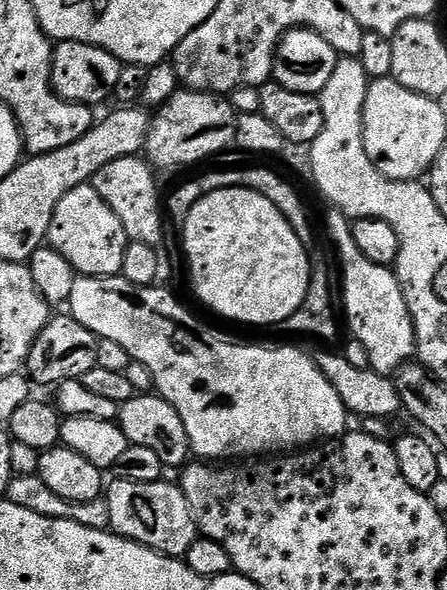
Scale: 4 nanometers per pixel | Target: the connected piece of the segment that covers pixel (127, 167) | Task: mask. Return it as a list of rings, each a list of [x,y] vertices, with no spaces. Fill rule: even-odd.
[[[126,156],[122,160],[114,160],[101,168],[91,180],[90,185],[110,204],[114,216],[122,220],[122,228],[126,232],[129,242],[146,244],[147,246],[163,247],[164,222],[166,214],[162,209],[162,194],[156,187],[157,171],[143,157]]]

